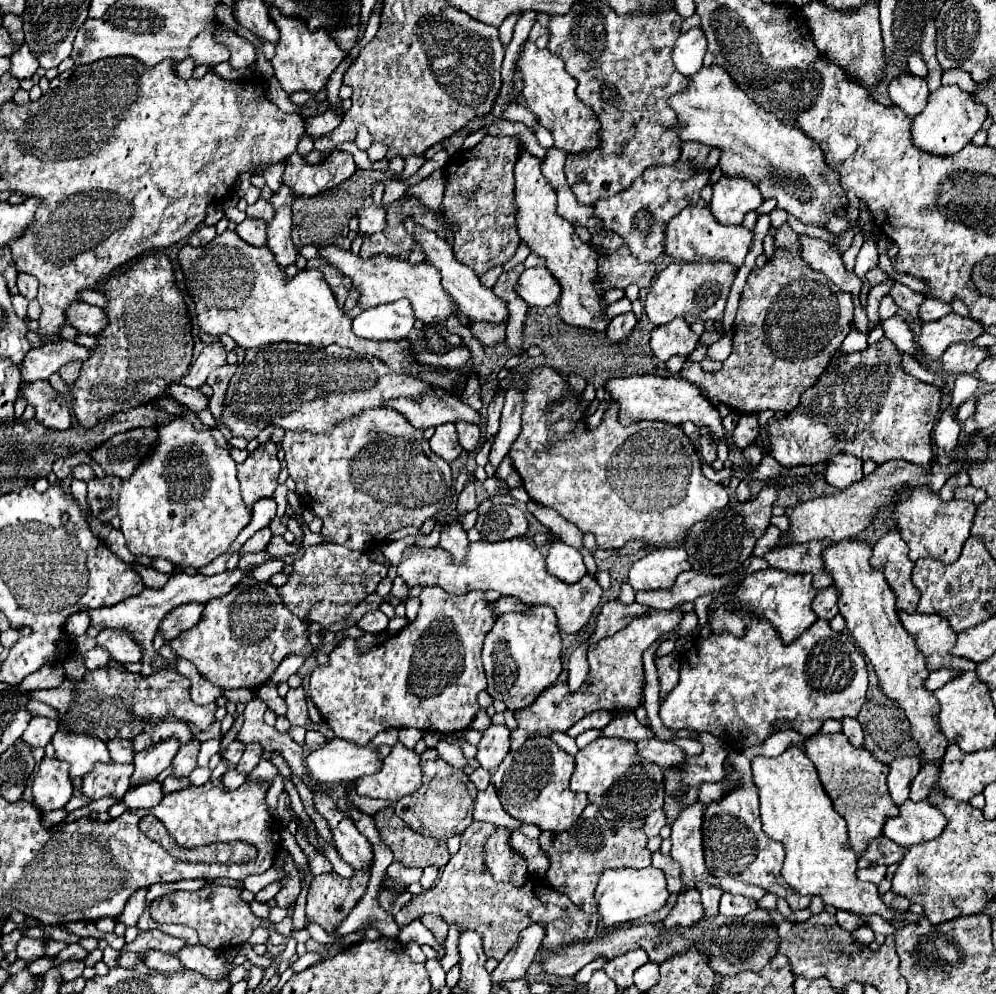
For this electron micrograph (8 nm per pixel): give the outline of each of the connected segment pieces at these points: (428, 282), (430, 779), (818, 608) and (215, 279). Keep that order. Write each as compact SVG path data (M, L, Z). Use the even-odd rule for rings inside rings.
M336 244L320 246L318 250L320 250L320 258L328 260L328 264L332 264L344 276L352 278L352 288L350 290L356 290L360 294L358 296L358 306L374 308L378 304L388 304L388 302L394 302L394 300L400 300L400 298L408 298L418 320L422 320L424 324L438 324L440 330L444 330L446 340L452 346L460 346L458 342L454 342L460 336L448 334L446 328L444 328L446 316L456 310L456 304L448 296L448 292L444 292L444 288L440 284L440 272L436 268L432 268L432 264L426 264L426 262L410 264L408 260L402 260L398 256L386 256L386 254L376 254L376 256L370 256L370 258L362 258L360 254L354 254L352 250L344 250Z
M434 748L424 750L420 754L420 766L422 766L422 788L416 790L414 794L404 796L402 800L396 802L394 810L396 814L418 834L436 838L436 840L448 840L456 834L462 834L472 822L472 808L474 808L474 798L478 794L478 788L470 782L470 778L464 774L464 770L452 768L446 764Z
M834 586L826 588L824 592L818 592L818 596L812 602L812 610L822 620L832 620L838 614L838 592Z
M230 230L216 236L206 246L198 246L198 248L184 246L178 252L178 264L184 270L186 292L196 302L198 326L206 334L212 334L212 336L228 334L240 348L260 348L260 346L274 344L274 342L296 342L296 344L306 344L306 346L338 344L338 346L350 348L358 356L376 356L384 360L396 372L404 370L404 372L418 374L418 370L412 368L414 358L410 356L410 348L406 340L388 344L388 342L366 340L352 332L352 326L350 326L352 320L342 312L342 308L338 308L334 294L328 288L320 270L300 270L294 278L286 278L286 274L278 268L270 248L250 246L236 232L230 232Z

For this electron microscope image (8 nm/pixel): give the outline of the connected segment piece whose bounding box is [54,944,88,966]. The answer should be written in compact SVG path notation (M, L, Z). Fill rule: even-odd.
M70 944L68 948L64 948L56 958L54 958L54 966L60 966L66 960L84 960L88 956L88 952L80 946L80 944Z

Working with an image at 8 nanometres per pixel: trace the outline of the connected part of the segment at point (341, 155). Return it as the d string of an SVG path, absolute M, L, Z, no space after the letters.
M332 150L328 160L320 164L302 164L302 156L294 152L286 162L284 184L292 188L296 196L314 196L330 190L350 178L356 172L356 164L350 152Z

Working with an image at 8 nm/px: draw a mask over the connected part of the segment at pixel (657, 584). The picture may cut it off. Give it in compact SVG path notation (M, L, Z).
M660 548L634 562L628 582L636 592L668 590L676 582L676 576L688 568L690 562L684 548Z

